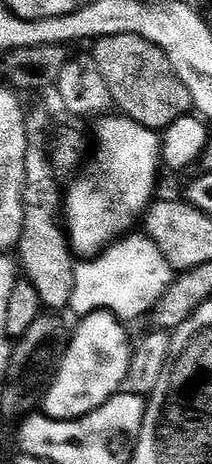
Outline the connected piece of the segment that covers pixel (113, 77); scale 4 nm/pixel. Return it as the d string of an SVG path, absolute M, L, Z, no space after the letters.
M133 34L97 38L90 53L98 64L98 72L102 72L102 80L106 80L106 88L110 88L110 96L115 109L123 117L134 120L151 130L163 132L168 129L170 124L174 124L174 120L189 117L193 113L190 88L186 88L186 84L182 84L182 80L178 80L178 72L174 72L174 64L170 64L170 60L166 60L166 52L162 52L162 48L150 44L150 40L142 40L142 36Z

